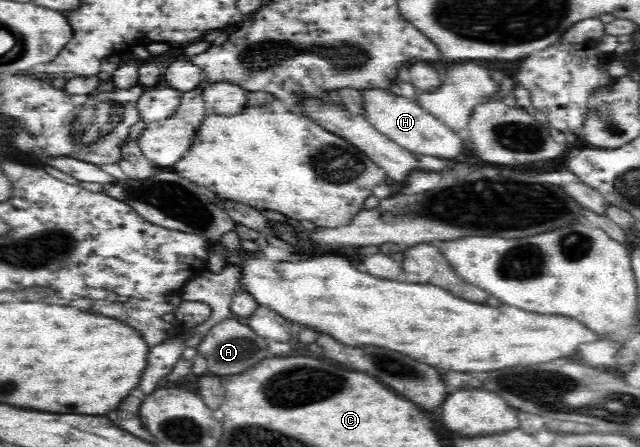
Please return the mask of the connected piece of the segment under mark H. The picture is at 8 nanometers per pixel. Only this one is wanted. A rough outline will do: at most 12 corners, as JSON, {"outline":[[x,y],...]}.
{"outline":[[362,89],[362,115],[413,154],[452,159],[464,140],[416,101]]}

